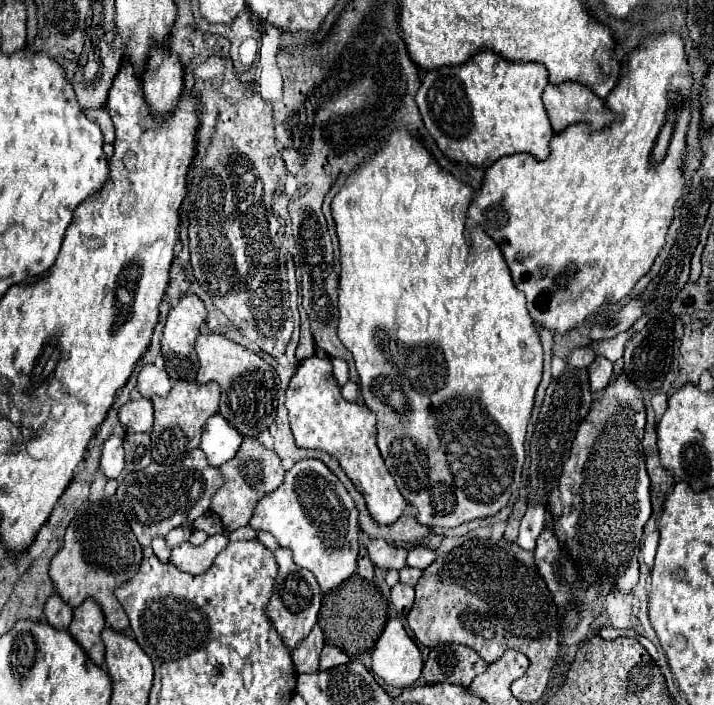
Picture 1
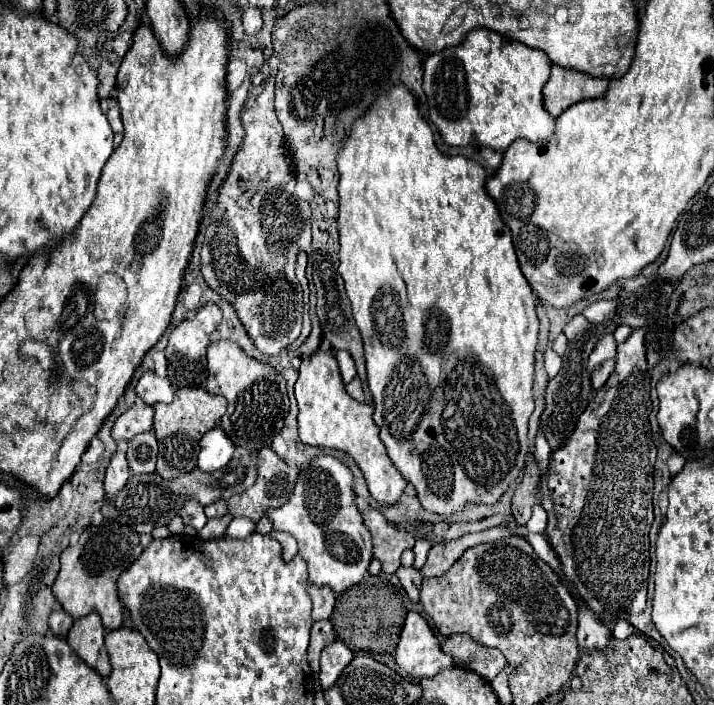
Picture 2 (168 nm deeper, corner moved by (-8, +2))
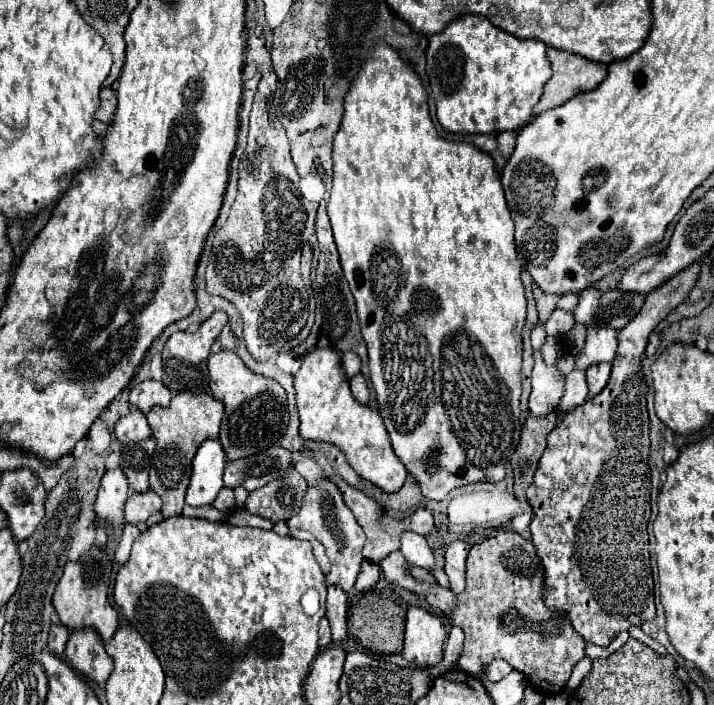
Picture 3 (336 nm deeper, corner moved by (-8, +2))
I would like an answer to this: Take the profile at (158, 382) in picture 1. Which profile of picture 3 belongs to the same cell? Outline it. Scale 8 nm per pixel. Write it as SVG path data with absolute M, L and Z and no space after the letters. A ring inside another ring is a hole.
M143 380L137 386L131 388L129 400L135 408L141 412L149 412L153 406L169 406L171 392L163 386L163 382L157 380Z

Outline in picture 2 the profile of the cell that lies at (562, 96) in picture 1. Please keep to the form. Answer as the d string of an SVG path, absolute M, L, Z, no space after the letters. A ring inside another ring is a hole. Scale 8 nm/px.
M553 64L549 82L543 88L543 108L557 118L569 104L589 98L601 98L607 92L607 78L595 78L579 70L567 70Z

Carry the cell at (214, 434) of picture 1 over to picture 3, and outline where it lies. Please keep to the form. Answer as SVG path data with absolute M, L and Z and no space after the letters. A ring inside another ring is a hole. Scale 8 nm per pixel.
M205 440L195 458L193 458L193 472L191 482L187 488L185 504L197 508L211 504L219 490L223 488L223 468L225 468L225 452L219 440Z

